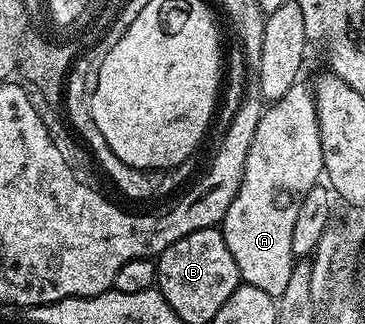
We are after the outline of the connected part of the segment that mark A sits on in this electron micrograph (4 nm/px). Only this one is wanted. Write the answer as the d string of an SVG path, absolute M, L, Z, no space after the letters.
M299 82L292 86L292 90L288 90L288 94L284 94L284 98L273 101L263 111L256 126L256 138L252 138L252 146L248 150L248 162L244 164L240 190L236 198L232 198L232 206L228 206L228 214L224 214L220 225L224 242L228 242L232 258L236 258L241 283L256 286L256 290L264 290L264 294L275 298L284 294L296 263L292 250L292 226L296 222L296 213L300 211L300 202L304 202L304 194L316 187L323 176L314 90L309 83Z

